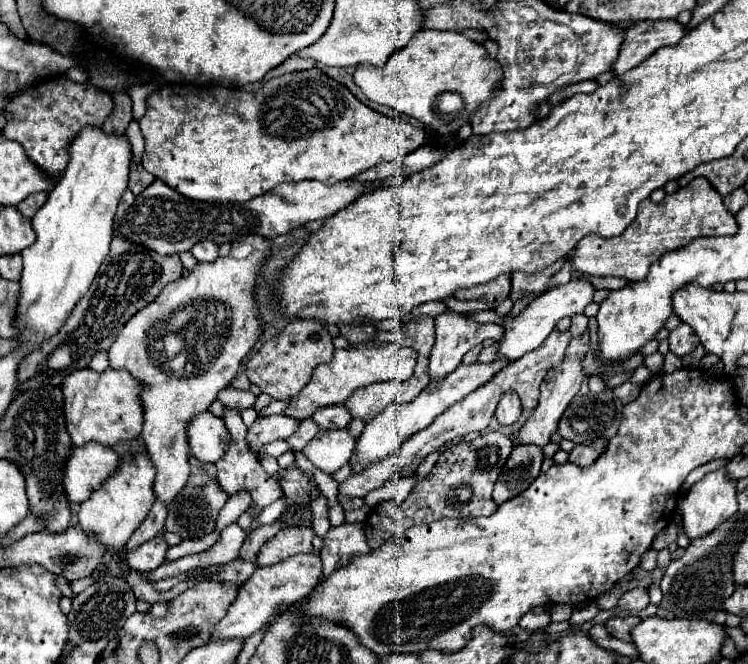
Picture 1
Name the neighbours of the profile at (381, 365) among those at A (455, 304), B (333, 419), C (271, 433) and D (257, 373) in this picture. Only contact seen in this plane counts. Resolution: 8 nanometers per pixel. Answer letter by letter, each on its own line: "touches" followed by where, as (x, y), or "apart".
A: apart
B: touches (326, 406)
C: touches (293, 416)
D: touches (311, 375)

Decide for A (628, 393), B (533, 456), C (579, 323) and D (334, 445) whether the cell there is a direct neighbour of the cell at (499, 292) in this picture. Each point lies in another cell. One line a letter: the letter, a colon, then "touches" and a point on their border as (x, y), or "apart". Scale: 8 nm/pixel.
A: apart
B: apart
C: apart
D: apart

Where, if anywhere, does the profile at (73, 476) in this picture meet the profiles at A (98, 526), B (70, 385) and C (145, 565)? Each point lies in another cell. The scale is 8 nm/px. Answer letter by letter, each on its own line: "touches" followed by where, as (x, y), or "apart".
A: touches (105, 481)
B: touches (93, 441)
C: apart

